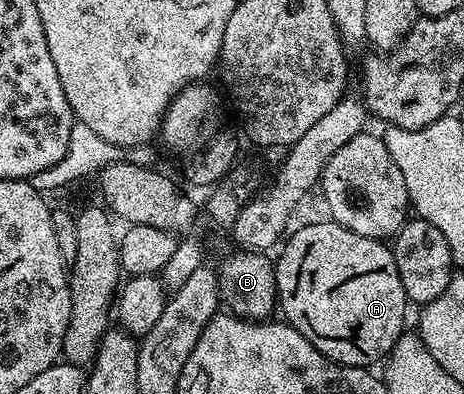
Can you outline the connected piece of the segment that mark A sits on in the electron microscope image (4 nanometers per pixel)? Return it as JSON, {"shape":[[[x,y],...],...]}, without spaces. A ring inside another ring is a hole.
{"shape":[[[334,221],[326,222],[309,223],[297,232],[294,230],[284,240],[281,256],[275,259],[279,311],[285,314],[282,315],[284,322],[303,333],[303,337],[307,337],[307,341],[311,341],[311,345],[328,359],[334,359],[345,367],[369,369],[374,366],[372,363],[380,364],[392,353],[406,330],[407,300],[403,281],[399,281],[399,269],[392,250],[382,240],[359,236]]]}

